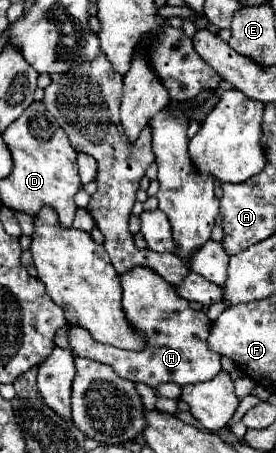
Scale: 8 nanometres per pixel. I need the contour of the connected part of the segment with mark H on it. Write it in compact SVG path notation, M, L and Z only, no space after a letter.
M138 266L120 276L124 298L122 306L126 312L128 322L146 332L148 344L140 352L126 352L108 344L98 344L90 338L90 334L82 328L70 328L68 340L72 346L72 352L76 356L86 356L90 360L108 364L114 368L114 372L126 380L132 382L144 382L148 386L158 386L164 382L174 382L180 386L186 384L198 384L212 380L218 372L222 372L220 356L208 348L208 332L210 332L210 320L204 312L194 312L186 300L182 300L166 280L160 276L154 276L150 268Z

